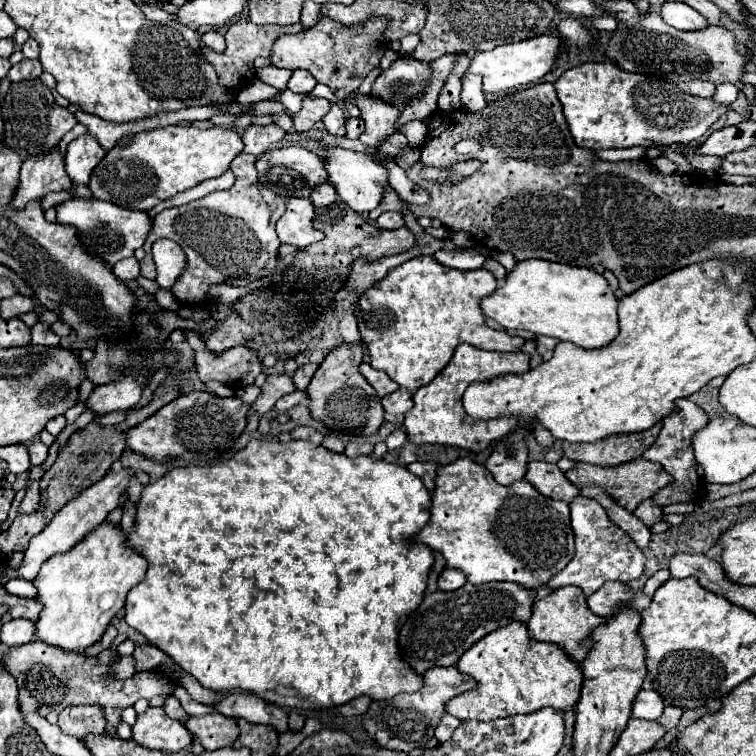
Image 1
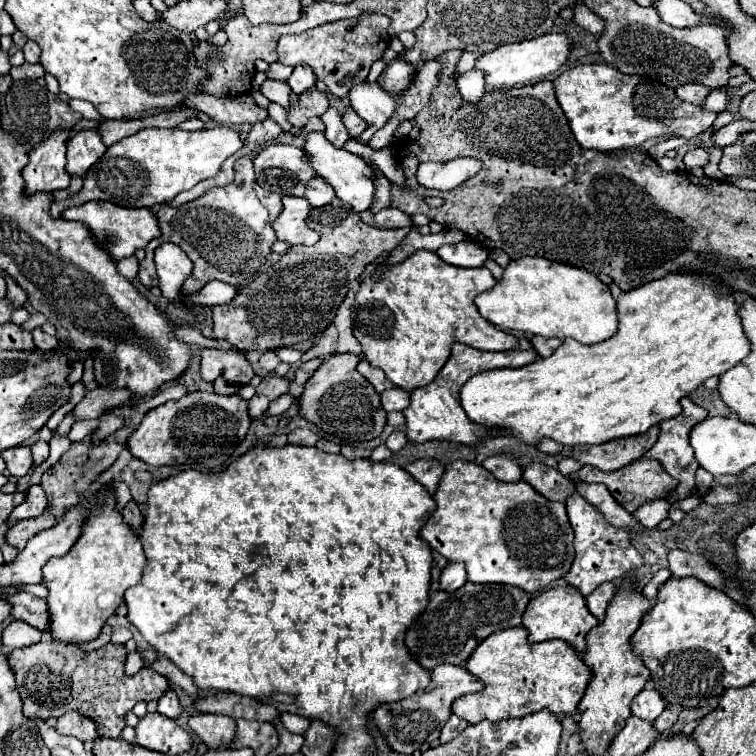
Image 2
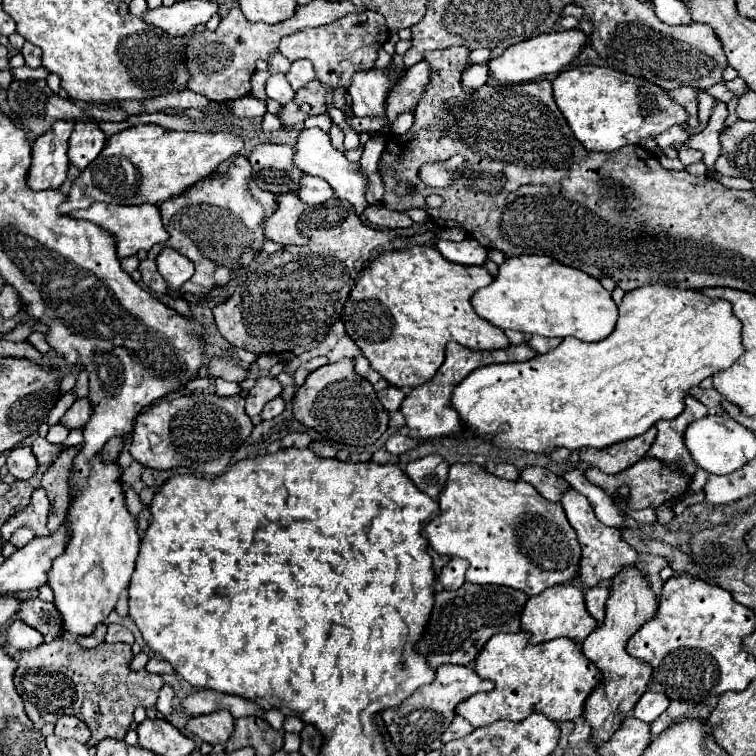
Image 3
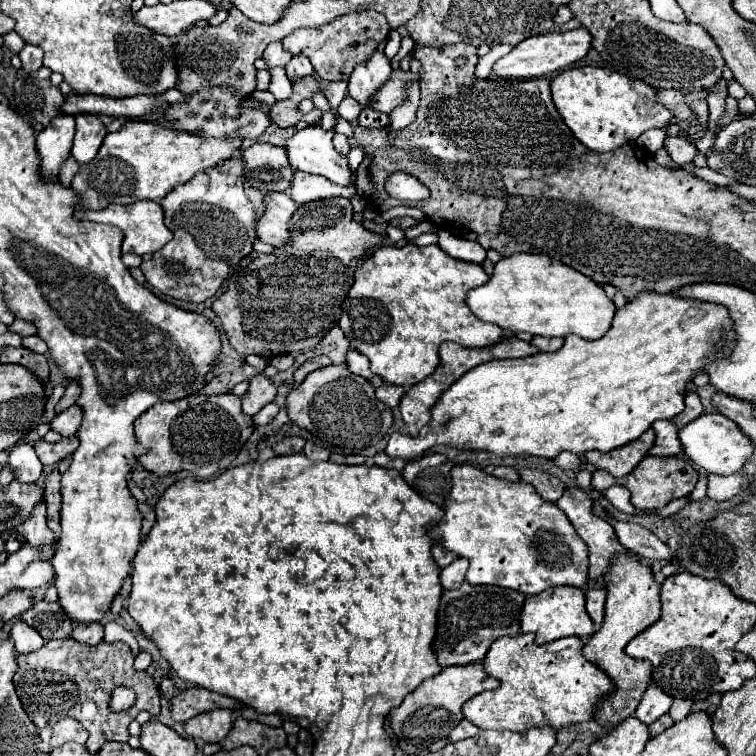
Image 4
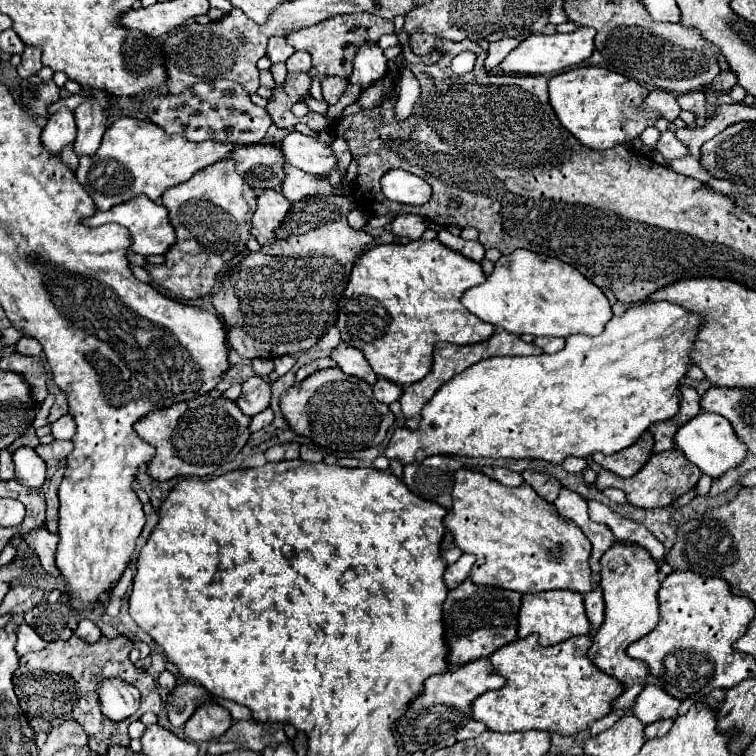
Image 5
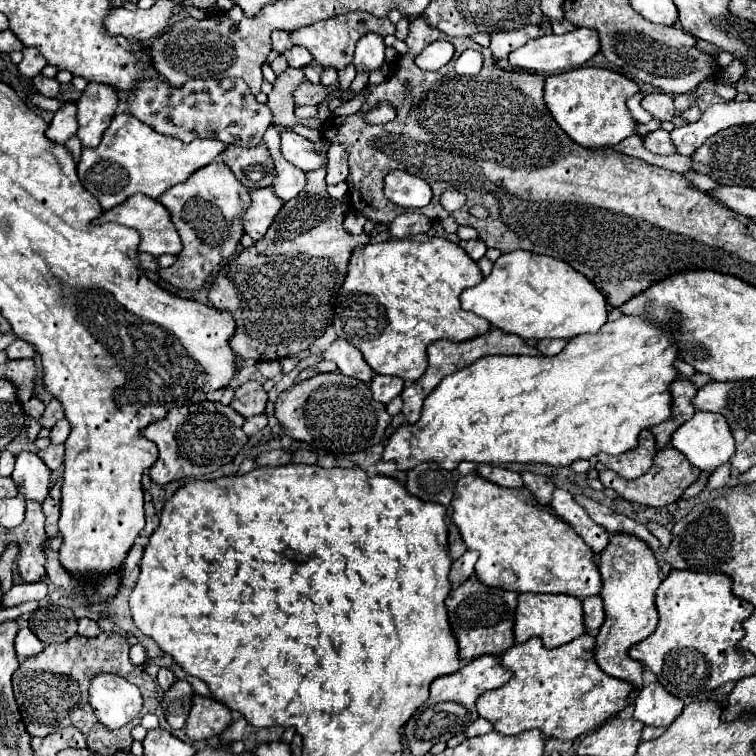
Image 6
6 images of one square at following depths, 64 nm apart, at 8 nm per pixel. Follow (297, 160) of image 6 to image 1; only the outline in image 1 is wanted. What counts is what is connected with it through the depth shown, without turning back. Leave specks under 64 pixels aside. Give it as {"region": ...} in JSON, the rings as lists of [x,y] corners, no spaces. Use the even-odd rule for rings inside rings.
{"region":[[[324,148],[322,158],[324,158],[328,182],[336,188],[340,200],[344,200],[358,214],[370,212],[378,206],[384,194],[384,184],[388,182],[388,174],[386,174],[386,168],[372,158],[372,154],[352,152],[344,148]]]}

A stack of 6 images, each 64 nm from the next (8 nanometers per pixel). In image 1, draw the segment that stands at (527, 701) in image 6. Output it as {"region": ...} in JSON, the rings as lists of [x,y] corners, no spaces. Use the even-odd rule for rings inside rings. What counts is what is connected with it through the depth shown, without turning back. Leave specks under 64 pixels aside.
{"region":[[[512,622],[492,632],[492,636],[484,636],[476,648],[464,652],[456,668],[470,674],[478,682],[478,688],[452,698],[448,702],[448,714],[460,720],[496,720],[530,714],[544,706],[550,706],[556,712],[572,710],[580,698],[584,680],[580,664],[568,660],[558,644],[538,642],[538,648],[532,648],[532,644],[534,640],[530,640],[526,624]]]}

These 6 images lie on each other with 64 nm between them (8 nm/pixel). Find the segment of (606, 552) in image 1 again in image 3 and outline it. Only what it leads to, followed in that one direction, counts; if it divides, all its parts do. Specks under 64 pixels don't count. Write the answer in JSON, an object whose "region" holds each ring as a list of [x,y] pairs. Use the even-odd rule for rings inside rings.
{"region":[[[570,488],[564,498],[560,500],[566,516],[568,516],[568,522],[572,524],[572,528],[576,530],[578,534],[578,540],[582,544],[582,562],[580,562],[580,572],[578,572],[578,578],[588,586],[596,586],[600,584],[602,580],[610,580],[618,568],[622,566],[630,566],[630,564],[636,564],[636,558],[638,554],[632,552],[632,548],[628,548],[628,544],[624,544],[622,536],[620,536],[620,530],[618,528],[610,528],[606,524],[602,524],[596,514],[594,514],[594,508],[592,504],[588,502],[586,496],[582,496],[580,492],[576,492],[574,488]]]}

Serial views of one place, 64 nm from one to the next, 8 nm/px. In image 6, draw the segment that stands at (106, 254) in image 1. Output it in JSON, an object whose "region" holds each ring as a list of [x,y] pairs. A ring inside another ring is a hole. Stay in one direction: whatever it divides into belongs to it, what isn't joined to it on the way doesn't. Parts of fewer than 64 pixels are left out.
{"region":[[[132,196],[132,200],[128,200],[128,204],[120,204],[120,208],[106,210],[98,220],[94,220],[94,224],[104,224],[104,222],[116,222],[116,224],[136,228],[142,236],[140,252],[150,252],[154,256],[162,256],[162,254],[178,254],[182,250],[182,242],[170,220],[170,212],[158,200],[148,200],[148,196]]]}

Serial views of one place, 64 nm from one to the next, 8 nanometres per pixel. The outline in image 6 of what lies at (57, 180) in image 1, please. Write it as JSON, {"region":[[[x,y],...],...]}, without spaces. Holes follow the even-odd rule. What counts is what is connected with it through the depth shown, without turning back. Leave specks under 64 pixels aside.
{"region":[[[64,102],[56,114],[54,120],[50,124],[50,128],[46,130],[46,136],[54,142],[66,142],[70,136],[74,136],[78,130],[78,122],[76,122],[76,104],[74,102]]]}

